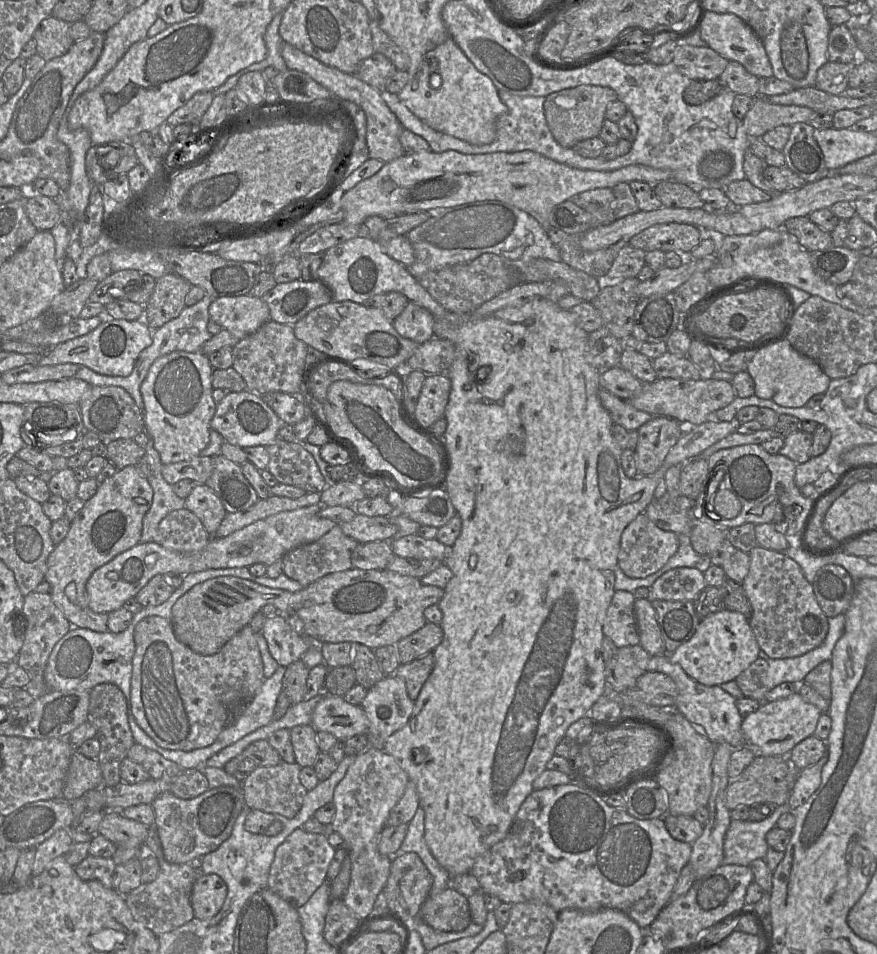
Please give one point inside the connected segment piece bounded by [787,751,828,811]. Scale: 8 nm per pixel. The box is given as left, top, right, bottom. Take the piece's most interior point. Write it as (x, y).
(808, 779)

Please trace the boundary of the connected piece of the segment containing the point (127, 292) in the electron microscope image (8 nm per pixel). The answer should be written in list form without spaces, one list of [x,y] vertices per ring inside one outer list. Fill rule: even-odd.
[[[140,270],[115,271],[98,283],[88,301],[103,306],[115,300],[129,300],[145,305],[154,291],[155,282],[154,277]]]

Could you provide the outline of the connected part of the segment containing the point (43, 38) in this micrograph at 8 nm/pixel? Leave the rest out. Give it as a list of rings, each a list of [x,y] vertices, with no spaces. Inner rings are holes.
[[[54,16],[40,23],[33,39],[36,42],[37,54],[46,61],[66,54],[74,43],[70,36],[70,24]]]

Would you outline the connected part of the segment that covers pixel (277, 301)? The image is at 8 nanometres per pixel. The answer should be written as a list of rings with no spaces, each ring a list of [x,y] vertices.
[[[298,279],[277,284],[261,298],[269,307],[271,320],[294,325],[311,310],[332,301],[332,294],[319,279]]]

